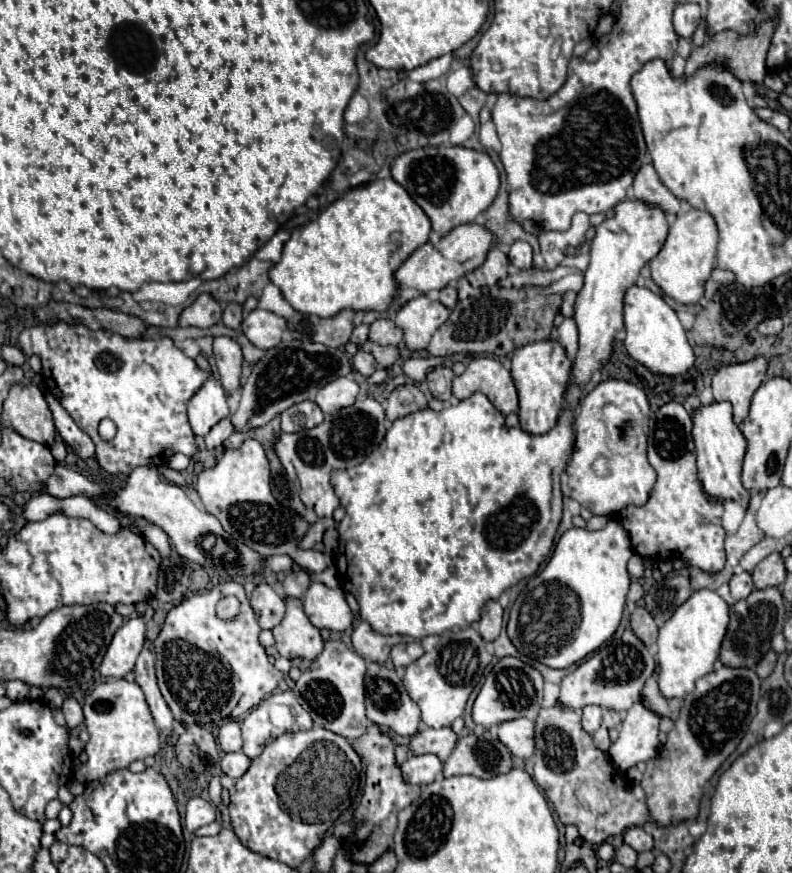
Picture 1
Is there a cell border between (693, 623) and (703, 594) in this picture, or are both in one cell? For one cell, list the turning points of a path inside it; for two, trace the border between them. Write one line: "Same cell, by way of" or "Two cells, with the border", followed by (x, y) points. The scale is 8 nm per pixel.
Same cell, by way of (699, 609)

